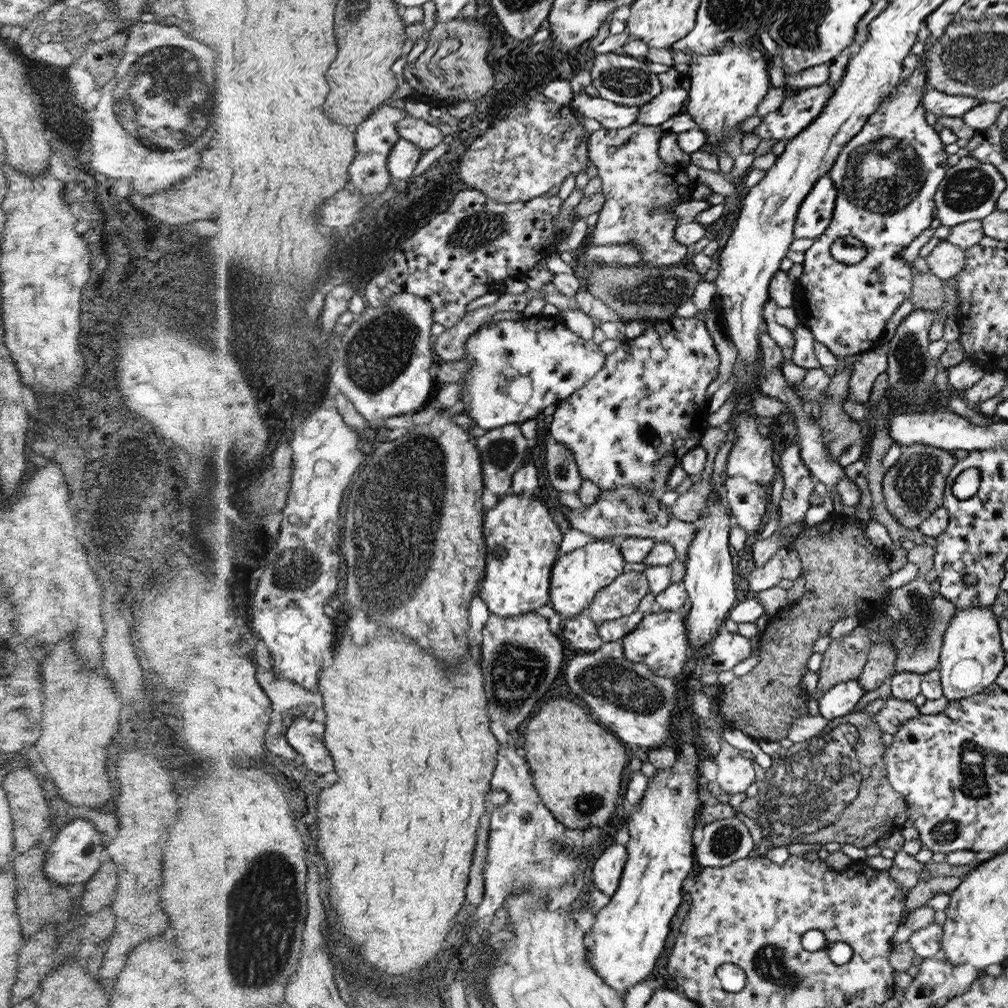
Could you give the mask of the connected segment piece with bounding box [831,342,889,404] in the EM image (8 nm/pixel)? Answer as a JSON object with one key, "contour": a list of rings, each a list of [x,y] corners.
{"contour":[[[889,344],[878,346],[876,350],[854,354],[844,358],[838,358],[831,371],[839,372],[848,370],[850,372],[849,389],[847,398],[854,404],[863,404],[870,400],[872,394],[872,384],[876,382],[876,377],[888,368],[887,354]]]}

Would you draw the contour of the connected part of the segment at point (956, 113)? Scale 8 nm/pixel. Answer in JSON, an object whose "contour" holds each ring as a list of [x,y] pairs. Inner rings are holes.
{"contour":[[[929,87],[922,93],[922,106],[926,106],[926,112],[932,112],[937,118],[940,116],[961,117],[980,103],[982,102],[978,98],[946,94]]]}

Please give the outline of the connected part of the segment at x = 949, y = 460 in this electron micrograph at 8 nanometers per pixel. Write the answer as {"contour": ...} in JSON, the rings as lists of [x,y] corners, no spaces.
{"contour":[[[922,444],[907,447],[894,466],[886,470],[883,478],[882,491],[890,515],[906,529],[918,529],[932,512],[943,506],[948,475],[957,461],[953,453],[946,449]]]}

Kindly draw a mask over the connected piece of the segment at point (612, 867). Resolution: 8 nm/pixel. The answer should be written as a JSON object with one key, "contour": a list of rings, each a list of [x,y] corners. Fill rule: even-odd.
{"contour":[[[615,844],[603,850],[602,856],[595,860],[592,866],[592,879],[600,892],[610,897],[616,892],[626,858],[626,845]]]}

